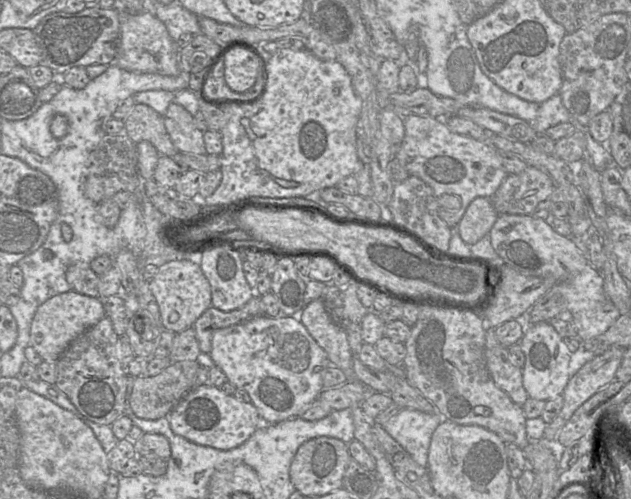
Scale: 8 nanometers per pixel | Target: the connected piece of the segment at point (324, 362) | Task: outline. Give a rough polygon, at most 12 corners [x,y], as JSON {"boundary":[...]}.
{"boundary":[[298,316],[218,329],[209,353],[262,421],[298,417],[331,364]]}

